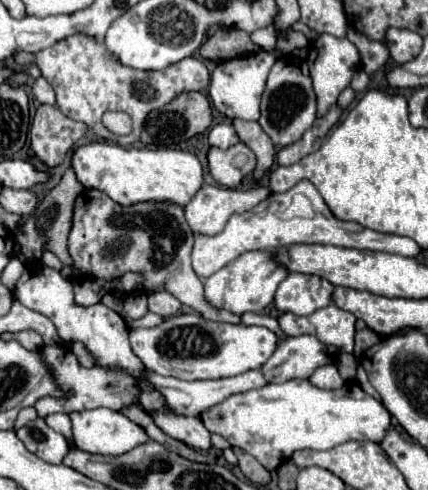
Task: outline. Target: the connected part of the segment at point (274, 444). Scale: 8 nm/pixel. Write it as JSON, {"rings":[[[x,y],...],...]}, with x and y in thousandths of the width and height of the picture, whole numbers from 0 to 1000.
{"rings":[[[675,776],[661,784],[624,784],[605,796],[582,796],[568,804],[549,804],[516,824],[479,837],[470,845],[474,865],[488,882],[516,886],[540,910],[554,910],[586,931],[596,931],[629,963],[647,959],[661,943],[675,939],[675,931],[689,918],[769,918],[778,910],[792,910],[815,898],[867,898],[890,906],[900,894],[909,869],[914,869],[914,845],[909,837],[871,808],[853,804],[839,784],[806,784],[792,796],[745,796],[727,788],[722,776]]]}

